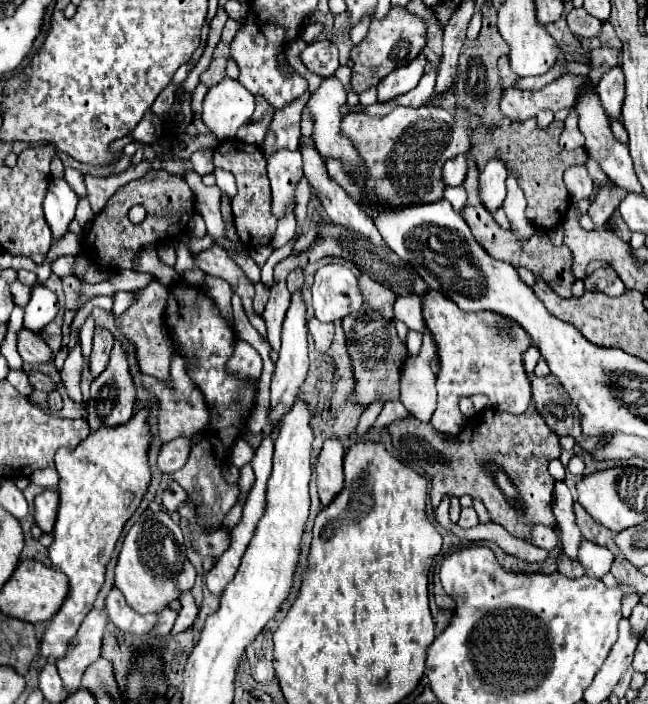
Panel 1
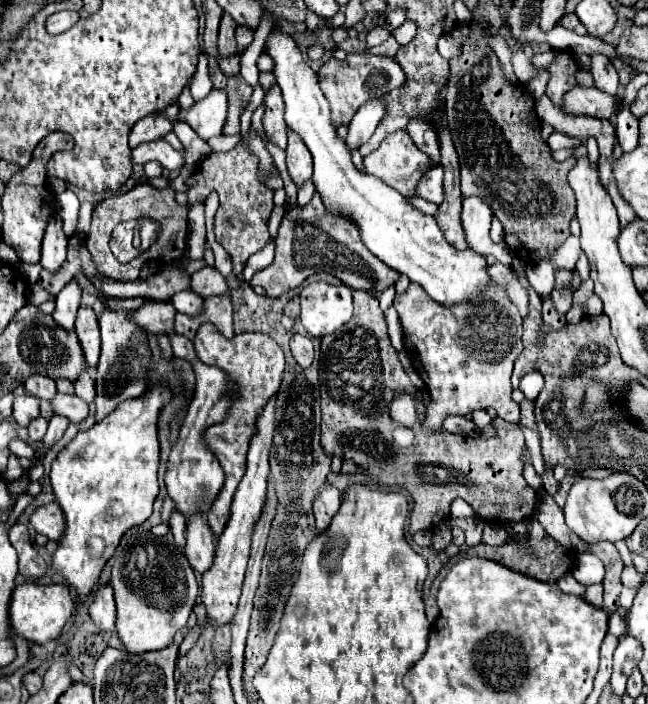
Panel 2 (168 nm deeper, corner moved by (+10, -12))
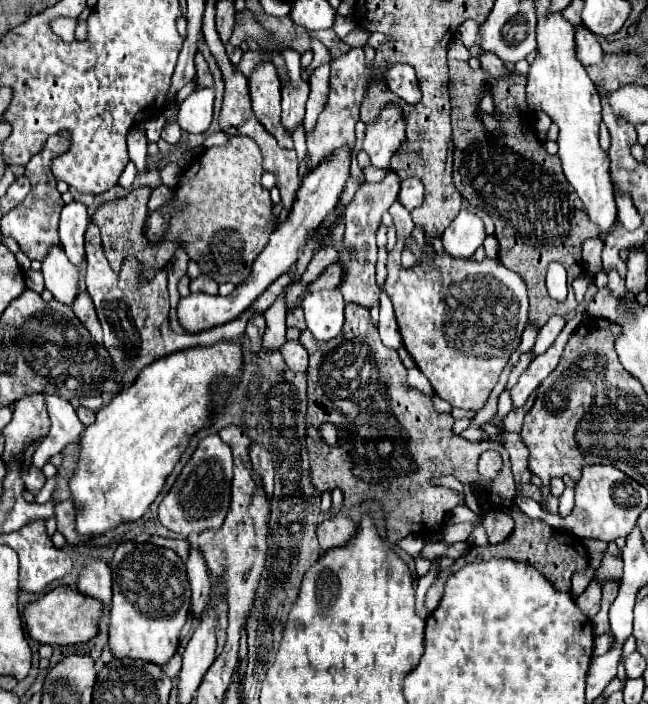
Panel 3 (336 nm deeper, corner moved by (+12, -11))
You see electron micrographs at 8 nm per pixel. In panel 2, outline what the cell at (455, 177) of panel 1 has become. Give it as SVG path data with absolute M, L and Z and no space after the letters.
M440 166L432 168L430 172L426 172L426 176L422 176L422 184L418 184L418 196L428 200L428 202L440 204L444 200L442 178L444 178L444 172L442 172Z

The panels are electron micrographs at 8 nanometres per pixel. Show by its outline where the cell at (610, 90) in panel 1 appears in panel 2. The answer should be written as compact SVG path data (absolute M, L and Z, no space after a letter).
M590 54L590 74L594 76L596 88L606 94L618 94L618 74L604 54Z

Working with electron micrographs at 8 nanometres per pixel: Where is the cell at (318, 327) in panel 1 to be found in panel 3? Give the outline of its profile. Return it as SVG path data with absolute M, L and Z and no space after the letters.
M286 341L280 347L280 351L282 351L282 357L284 357L286 365L292 371L306 371L308 369L308 353L300 345L300 341Z

